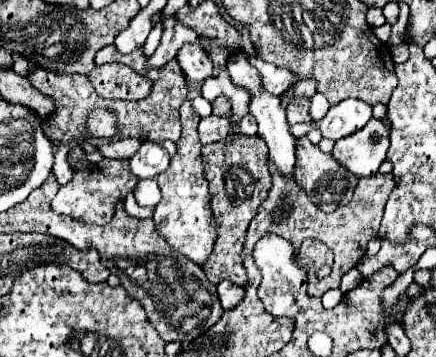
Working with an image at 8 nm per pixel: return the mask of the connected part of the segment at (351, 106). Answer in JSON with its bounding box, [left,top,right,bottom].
[292,98,372,140]

